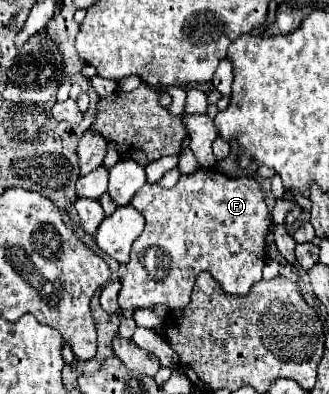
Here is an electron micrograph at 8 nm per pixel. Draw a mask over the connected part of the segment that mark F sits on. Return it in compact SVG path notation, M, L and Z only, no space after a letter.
M199 168L193 174L181 174L173 188L161 188L159 184L145 184L131 198L131 206L145 216L145 230L133 242L131 260L125 264L125 274L121 278L119 306L127 308L151 308L163 304L167 308L183 308L189 302L195 278L199 272L207 270L223 292L231 296L249 294L251 286L261 280L265 234L269 230L269 210L263 198L259 182L251 176L230 178L215 168Z

